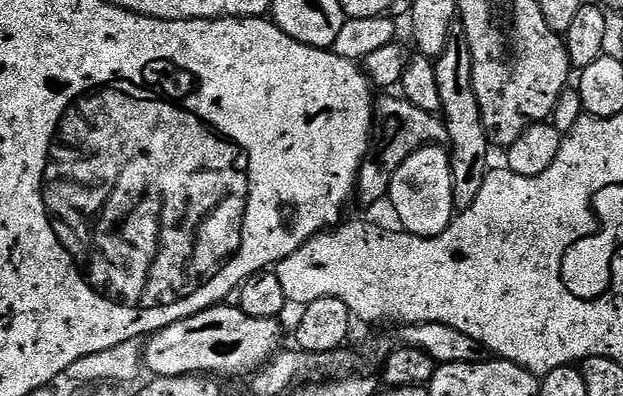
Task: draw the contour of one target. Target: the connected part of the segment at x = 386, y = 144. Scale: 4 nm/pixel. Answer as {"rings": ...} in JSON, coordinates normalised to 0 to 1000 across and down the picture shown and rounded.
{"rings":[[[636,237],[612,240],[616,245],[612,253],[608,245],[600,263],[600,394],[604,384],[605,414],[586,412],[575,447],[575,495],[591,515],[602,505],[615,508],[621,497],[629,444],[661,384],[669,384],[673,374],[713,369],[719,361],[719,331],[705,290],[677,278],[640,240],[629,240]]]}

